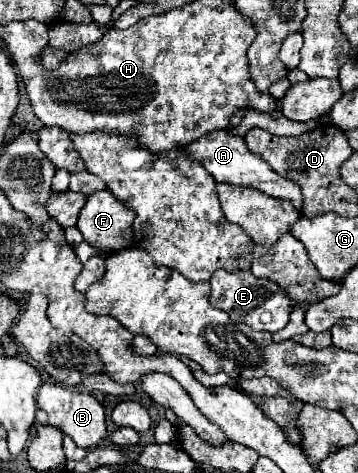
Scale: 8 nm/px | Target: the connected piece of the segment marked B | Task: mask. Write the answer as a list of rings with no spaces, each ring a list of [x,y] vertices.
[[[45,383],[39,389],[39,397],[37,397],[37,405],[39,409],[43,409],[49,417],[49,425],[61,429],[65,435],[69,435],[77,447],[83,449],[95,449],[99,447],[99,443],[103,441],[105,433],[107,433],[107,425],[105,425],[105,407],[89,393],[83,391],[75,391],[75,389],[67,389],[63,385],[51,385]]]

